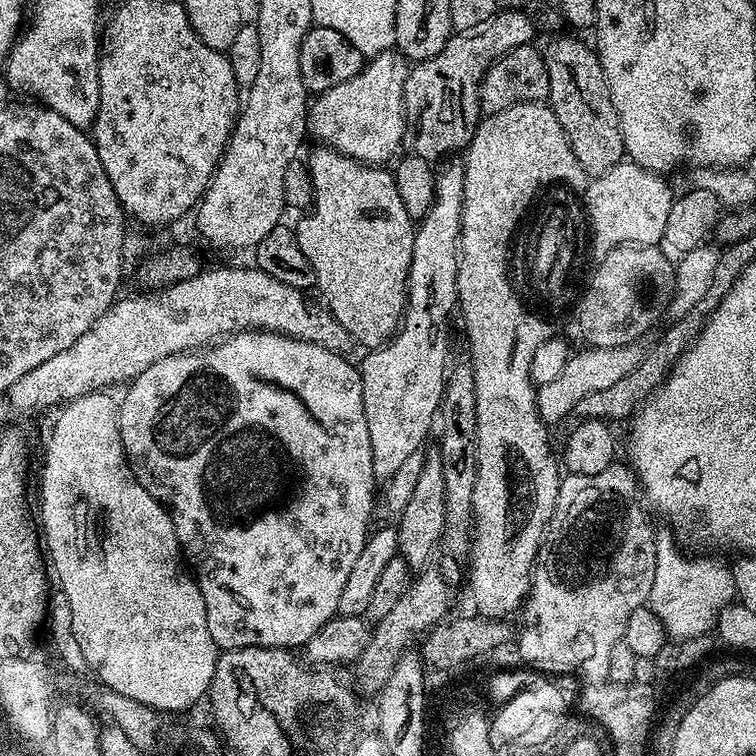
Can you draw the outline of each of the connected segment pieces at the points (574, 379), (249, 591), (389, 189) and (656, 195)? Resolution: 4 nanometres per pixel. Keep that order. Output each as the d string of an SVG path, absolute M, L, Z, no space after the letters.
M625 342L617 348L594 348L585 347L585 352L569 355L566 366L562 366L562 374L553 378L551 382L539 385L536 390L536 405L538 414L543 418L545 424L555 426L559 420L564 420L575 413L578 402L586 398L586 394L594 394L606 390L606 386L614 386L618 378L626 378L638 367L644 359L646 352L636 344Z
M238 332L211 346L179 352L176 356L167 356L154 362L154 366L142 370L142 374L138 374L127 385L128 393L124 401L119 401L120 437L124 455L136 480L167 510L168 517L174 522L183 559L196 585L202 590L202 598L206 602L206 626L210 626L210 638L214 638L217 649L300 650L338 613L338 597L342 595L342 586L346 586L346 577L354 567L358 554L362 554L362 546L368 541L372 503L378 500L378 481L374 474L370 426L366 422L360 369L346 357L309 340L296 340L283 332Z
M316 146L316 149L308 156L308 172L312 175L312 212L306 213L301 218L300 224L295 225L298 246L302 246L302 254L306 254L306 258L310 258L310 266L314 266L316 271L315 287L320 288L321 294L324 295L323 303L333 318L348 331L349 337L355 343L357 340L360 344L368 344L369 349L387 344L396 335L400 321L404 319L404 305L408 303L408 271L414 254L414 238L416 237L414 218L406 210L406 206L402 206L402 197L398 194L396 177L389 169L388 172L386 169L387 167L384 166L363 164L361 160L344 156L327 146Z
M631 162L618 163L606 174L589 179L588 186L584 189L582 204L586 209L586 224L590 229L590 248L592 244L596 254L603 254L612 248L621 246L659 245L664 239L666 222L674 201L672 188L664 180L667 179L663 175Z

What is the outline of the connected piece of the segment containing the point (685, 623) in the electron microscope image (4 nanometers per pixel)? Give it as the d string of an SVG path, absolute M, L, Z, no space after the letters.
M657 531L654 582L650 585L646 606L658 614L673 640L707 636L715 629L716 620L726 605L737 599L732 569L728 566L723 568L716 560L683 556L679 547L681 545L671 531Z

